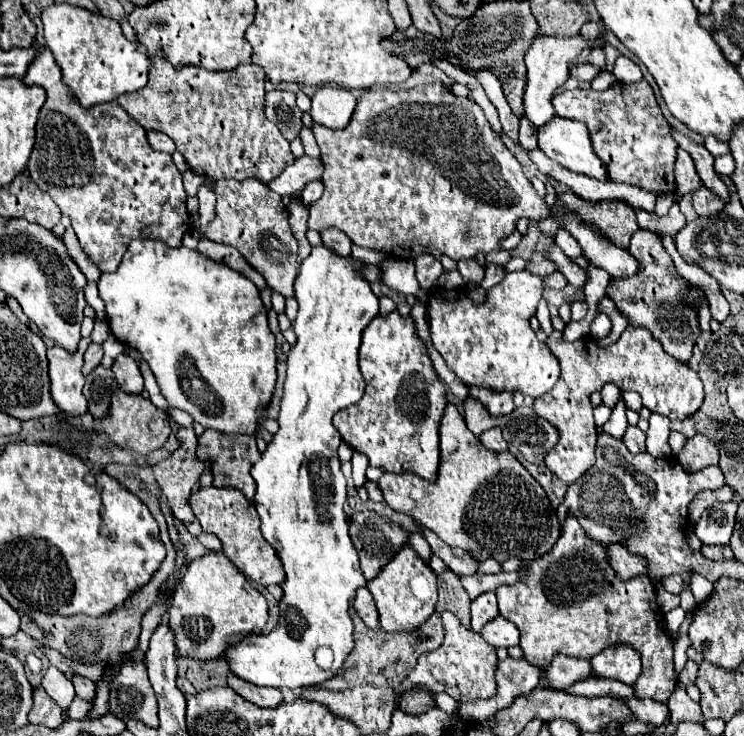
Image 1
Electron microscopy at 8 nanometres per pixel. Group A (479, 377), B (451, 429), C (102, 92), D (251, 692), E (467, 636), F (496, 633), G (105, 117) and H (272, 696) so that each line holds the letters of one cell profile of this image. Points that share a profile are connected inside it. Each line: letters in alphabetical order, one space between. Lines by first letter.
A
B
C
D H
E
F
G

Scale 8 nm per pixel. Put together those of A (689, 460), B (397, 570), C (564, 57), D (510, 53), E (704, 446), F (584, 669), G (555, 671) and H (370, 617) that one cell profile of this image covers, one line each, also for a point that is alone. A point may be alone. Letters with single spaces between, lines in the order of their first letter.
A E
B
C
D
F G
H

